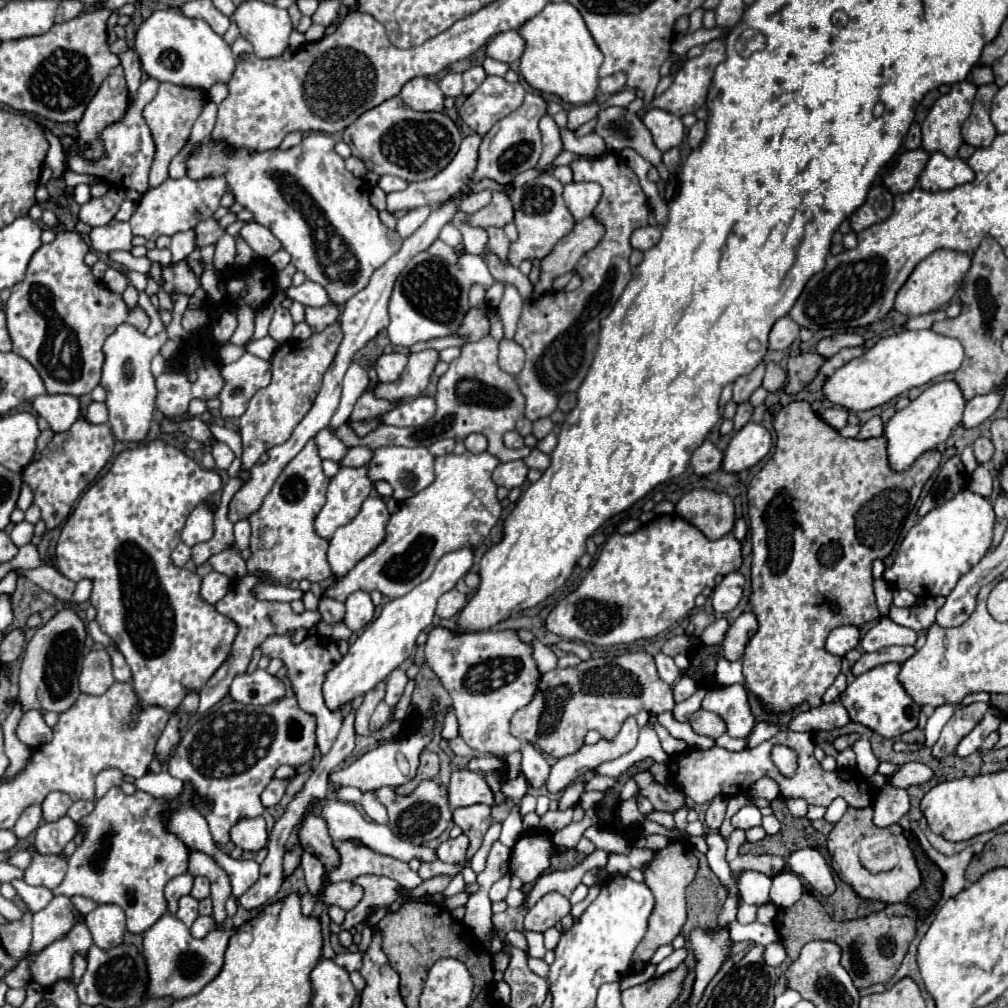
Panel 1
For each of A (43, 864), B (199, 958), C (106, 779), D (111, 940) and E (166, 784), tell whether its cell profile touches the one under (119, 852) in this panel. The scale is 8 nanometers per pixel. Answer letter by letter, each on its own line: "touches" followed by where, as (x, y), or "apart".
A: touches (65, 873)
B: touches (155, 921)
C: touches (119, 788)
D: touches (121, 908)
E: touches (162, 797)

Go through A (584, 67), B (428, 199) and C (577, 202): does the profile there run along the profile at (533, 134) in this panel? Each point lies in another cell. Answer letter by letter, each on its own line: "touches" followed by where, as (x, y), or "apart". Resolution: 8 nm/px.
A: touches (536, 91)
B: touches (476, 162)
C: apart

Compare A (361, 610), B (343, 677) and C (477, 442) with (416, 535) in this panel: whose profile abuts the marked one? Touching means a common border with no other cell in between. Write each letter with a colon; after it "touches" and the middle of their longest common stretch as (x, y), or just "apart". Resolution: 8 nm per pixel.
A: touches (355, 591)
B: touches (430, 574)
C: touches (474, 452)

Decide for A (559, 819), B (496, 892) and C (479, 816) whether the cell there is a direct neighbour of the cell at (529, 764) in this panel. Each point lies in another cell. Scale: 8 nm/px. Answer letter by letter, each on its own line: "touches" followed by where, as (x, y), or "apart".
A: apart
B: apart
C: apart

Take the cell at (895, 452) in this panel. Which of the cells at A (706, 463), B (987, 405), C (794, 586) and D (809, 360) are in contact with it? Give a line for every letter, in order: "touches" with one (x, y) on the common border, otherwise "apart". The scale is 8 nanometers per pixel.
A: apart
B: touches (962, 413)
C: touches (888, 460)
D: apart

